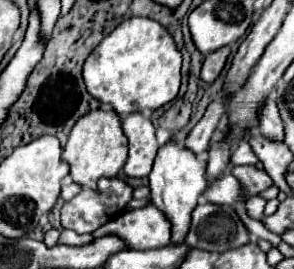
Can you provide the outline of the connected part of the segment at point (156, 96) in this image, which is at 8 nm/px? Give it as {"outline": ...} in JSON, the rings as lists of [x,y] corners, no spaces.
{"outline":[[[134,17],[118,25],[86,59],[84,83],[88,93],[110,105],[120,117],[130,113],[156,111],[170,103],[180,89],[182,55],[176,49],[172,35],[154,19]]]}

